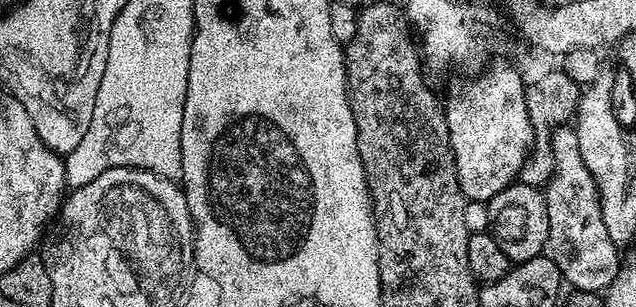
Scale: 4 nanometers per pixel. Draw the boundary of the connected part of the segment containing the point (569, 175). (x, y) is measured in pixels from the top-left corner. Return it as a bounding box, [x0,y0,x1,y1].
[544,125,620,291]

